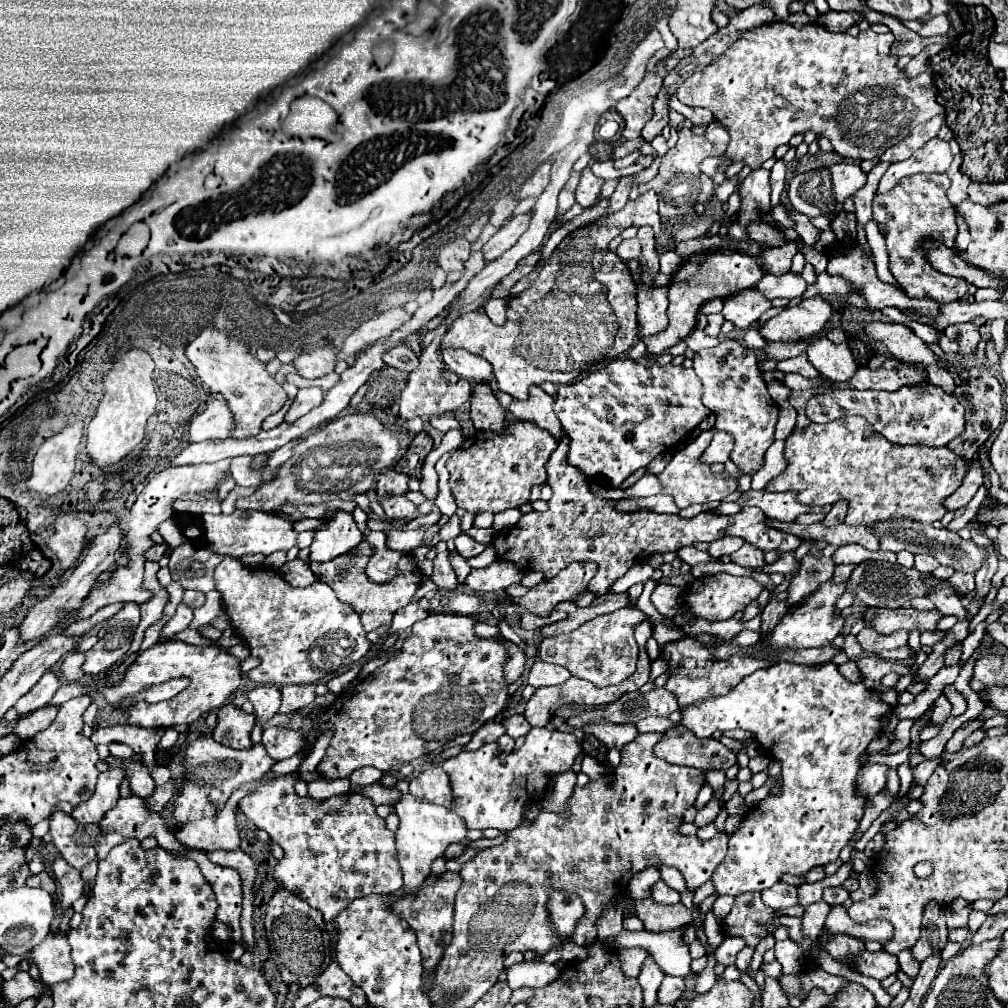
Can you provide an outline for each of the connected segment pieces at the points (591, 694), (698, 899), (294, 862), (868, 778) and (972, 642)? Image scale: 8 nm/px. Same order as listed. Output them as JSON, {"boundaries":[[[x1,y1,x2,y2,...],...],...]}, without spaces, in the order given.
{"boundaries":[[[643,620,639,622,639,626,635,626,635,640,639,644,639,662,637,662,637,670,623,682,623,684,615,684,615,686,609,686,609,688,597,688,593,686,591,682,587,680,579,680,575,676,571,676,567,682,563,684,557,684,557,686,541,686,535,690,535,694,529,698,527,702,527,710,525,710,525,718,531,726,545,726,551,718,554,716,559,716,564,719,569,718,569,716,575,716,583,710,589,710,589,708,600,708,609,702,615,702,619,696,623,696,625,692,635,692,639,690,647,680,649,680,649,670,651,670,651,664,649,664,649,656,645,652,645,642,651,638,653,634,653,626,649,620]],[[709,880,695,890,694,898,693,898,694,906,699,907,703,899,707,898,709,895,714,893,715,893,715,889,714,889,713,883,711,882,711,880]],[[289,775,277,777,239,802,239,810,285,852,273,868,275,880,285,890,301,896,309,906,321,910,325,922,331,922,357,896,391,894,399,890,403,878,395,860,395,834,385,826,385,820,377,816,375,806,361,794,339,794,327,800,301,798,295,794,295,782]],[[863,764,859,776,857,776,857,788,863,796,875,796,885,788,887,782,887,764]],[[982,622,979,623,975,627,974,631,971,634,969,634,969,636,967,636,965,640,962,641,963,654,961,655,960,659,961,667,963,667,968,662,968,660,970,659,976,648,979,646,984,634,985,634,985,623]]]}

